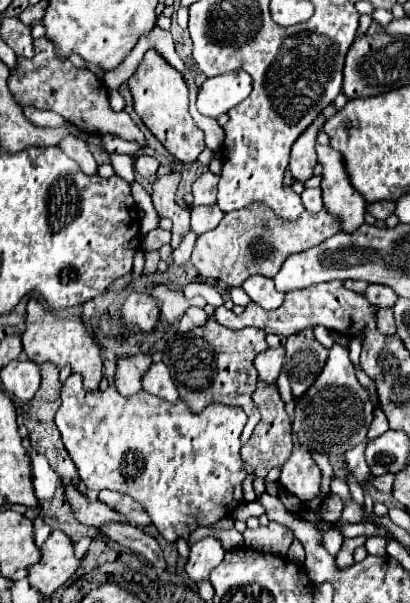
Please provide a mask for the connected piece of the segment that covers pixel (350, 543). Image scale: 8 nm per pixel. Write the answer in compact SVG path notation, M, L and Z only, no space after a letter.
M365 535L356 538L346 538L343 542L340 552L336 556L336 563L340 568L345 568L354 563L353 553L354 550L364 545L367 537Z

